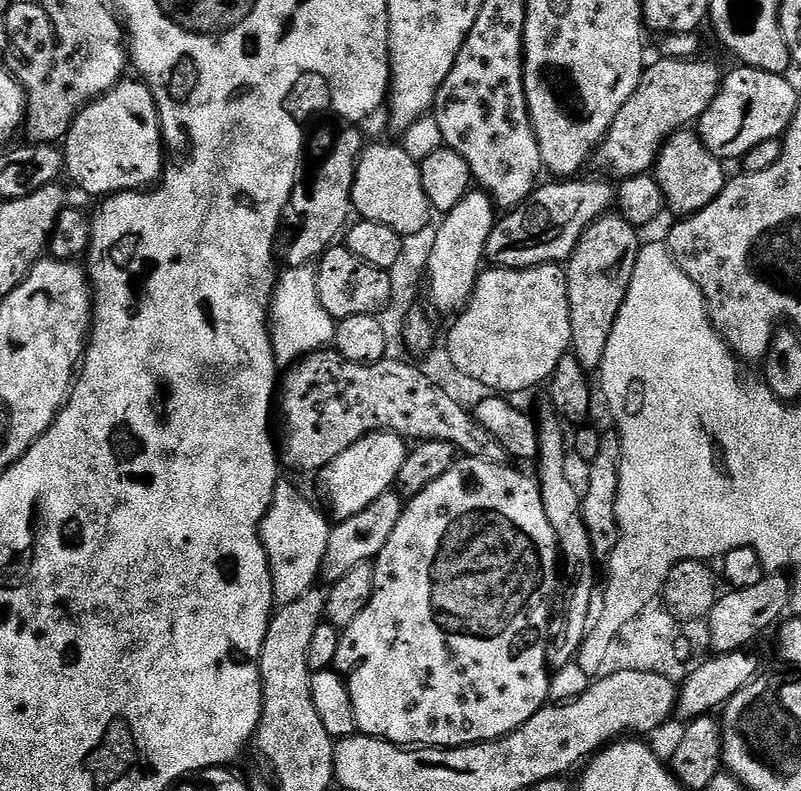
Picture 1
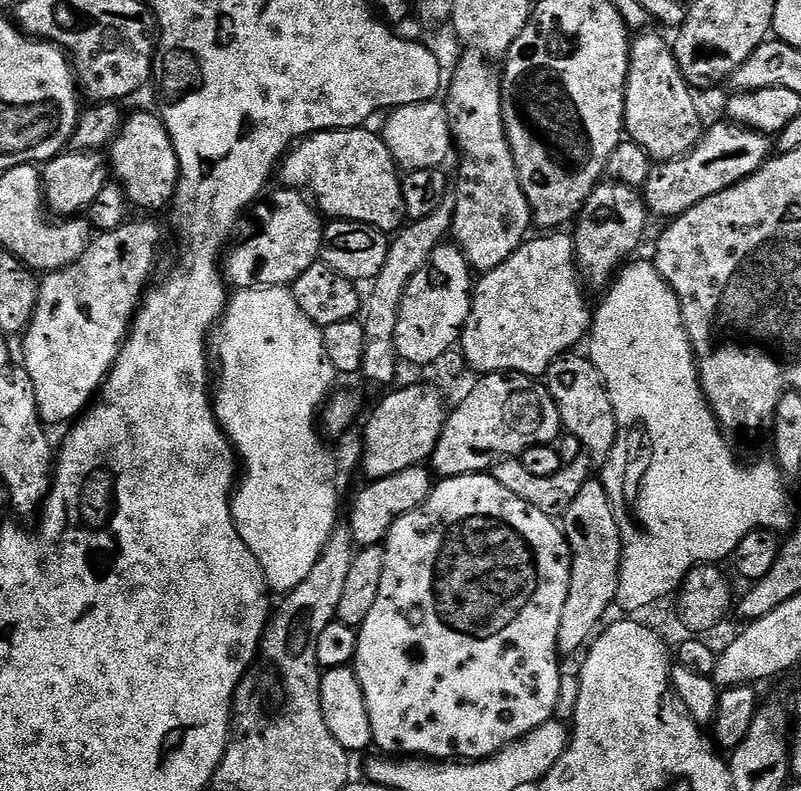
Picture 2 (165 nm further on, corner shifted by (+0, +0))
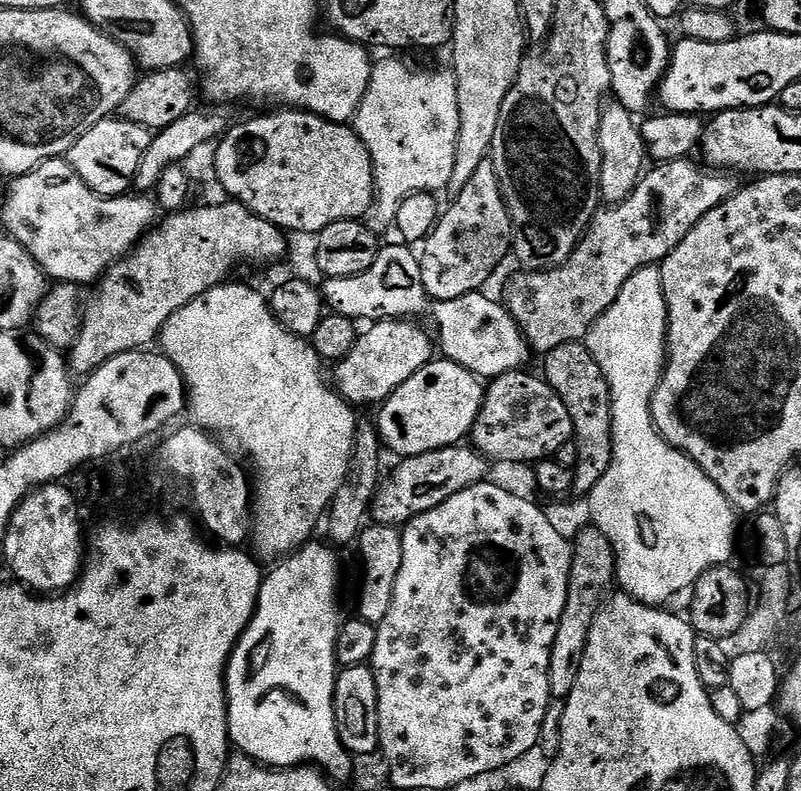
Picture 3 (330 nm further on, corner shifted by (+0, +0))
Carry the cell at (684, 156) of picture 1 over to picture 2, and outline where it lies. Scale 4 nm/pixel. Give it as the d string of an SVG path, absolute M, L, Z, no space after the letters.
M645 30L631 37L630 58L628 59L628 81L624 95L624 131L627 139L642 146L653 161L676 160L691 150L706 131L706 124L700 121L700 108L696 105L694 89L682 74L679 62L672 52L671 43L663 40L653 30Z

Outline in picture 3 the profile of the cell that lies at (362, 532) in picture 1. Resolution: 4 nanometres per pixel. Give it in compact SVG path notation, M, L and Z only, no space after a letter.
M453 446L434 450L430 454L418 454L399 461L400 464L392 473L381 479L376 489L376 497L372 499L371 519L377 524L408 524L418 514L426 514L426 510L434 510L434 506L442 506L446 498L454 498L462 490L475 484L485 483L490 467L483 454L471 446Z

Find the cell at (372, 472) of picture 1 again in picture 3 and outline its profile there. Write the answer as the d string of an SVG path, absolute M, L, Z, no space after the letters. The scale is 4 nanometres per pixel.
M434 358L426 366L422 366L418 374L406 378L406 382L402 382L402 386L398 386L398 390L394 390L394 394L390 394L388 399L379 405L378 431L383 447L387 451L389 448L396 458L407 458L459 445L463 441L460 439L463 436L465 439L471 433L480 411L484 409L485 391L481 377L466 370L461 364L456 364L447 358Z

